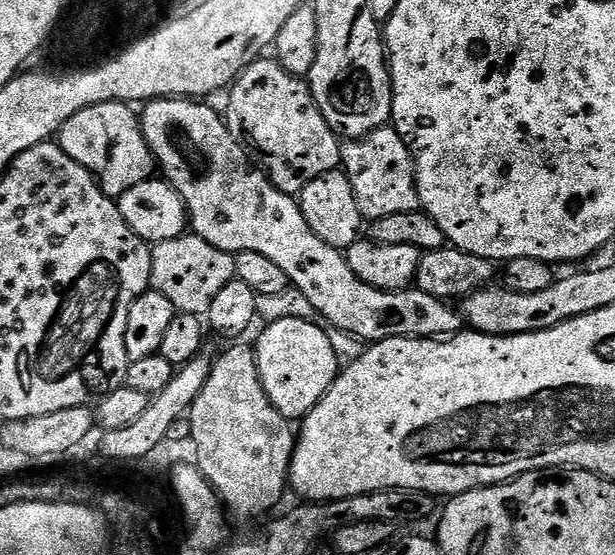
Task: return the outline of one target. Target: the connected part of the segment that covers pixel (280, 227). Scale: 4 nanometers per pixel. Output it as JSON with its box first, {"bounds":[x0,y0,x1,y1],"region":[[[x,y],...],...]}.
{"bounds":[140,98,464,344],"region":[[[156,98],[145,103],[140,110],[144,140],[154,154],[160,174],[162,170],[161,177],[181,196],[193,233],[229,254],[260,252],[260,256],[268,256],[268,260],[273,260],[287,274],[291,287],[308,296],[308,301],[314,305],[316,312],[320,312],[320,316],[332,320],[336,328],[367,344],[389,338],[445,340],[463,329],[464,319],[455,307],[454,310],[450,307],[453,305],[449,301],[428,296],[428,292],[420,292],[417,288],[392,291],[364,284],[364,280],[348,268],[345,253],[324,244],[324,240],[308,228],[299,199],[280,192],[270,183],[270,179],[252,161],[246,147],[226,127],[225,117],[206,104],[205,101],[189,98]]]}

